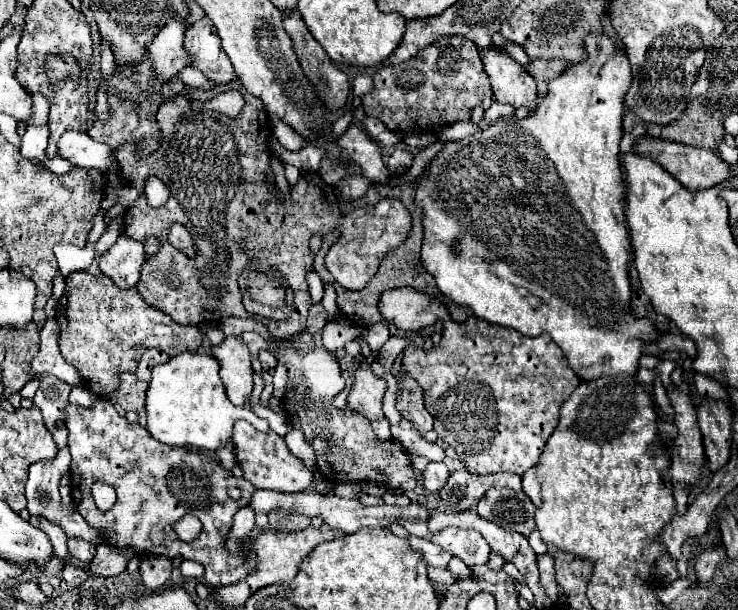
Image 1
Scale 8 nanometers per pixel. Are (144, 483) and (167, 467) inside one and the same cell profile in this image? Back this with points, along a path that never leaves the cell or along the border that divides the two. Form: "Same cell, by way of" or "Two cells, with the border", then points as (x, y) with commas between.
Same cell, by way of (148, 464)

